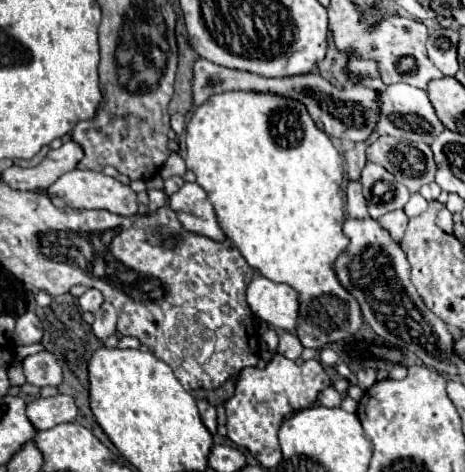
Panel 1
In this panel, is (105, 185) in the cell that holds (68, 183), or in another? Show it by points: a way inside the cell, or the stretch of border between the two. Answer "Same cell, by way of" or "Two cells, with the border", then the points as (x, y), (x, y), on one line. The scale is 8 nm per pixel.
Same cell, by way of (86, 190)

